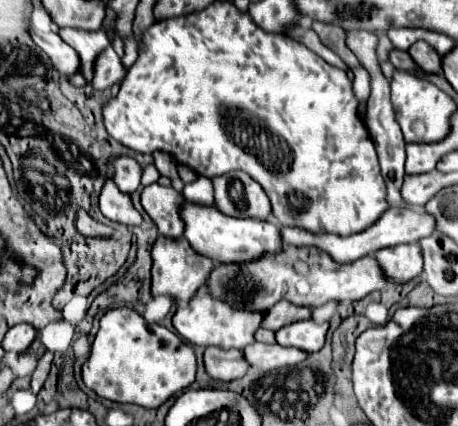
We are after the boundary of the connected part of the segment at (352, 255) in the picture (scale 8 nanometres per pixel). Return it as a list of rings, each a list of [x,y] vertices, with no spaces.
[[[389,207],[371,227],[367,227],[361,233],[349,235],[349,237],[341,237],[341,235],[333,235],[333,233],[311,233],[299,227],[281,227],[281,239],[283,245],[291,245],[291,247],[315,247],[319,251],[325,251],[335,263],[353,263],[365,255],[373,255],[379,249],[385,247],[395,247],[401,243],[415,243],[417,239],[421,239],[421,235],[431,235],[433,233],[433,219],[429,219],[429,215],[425,215],[423,211],[415,211],[415,209],[395,209]]]

